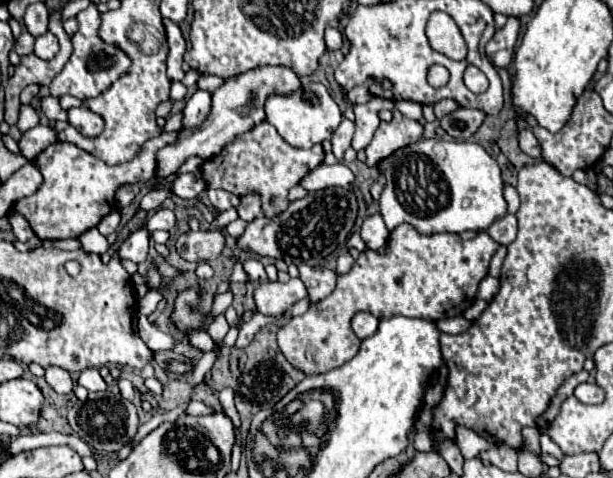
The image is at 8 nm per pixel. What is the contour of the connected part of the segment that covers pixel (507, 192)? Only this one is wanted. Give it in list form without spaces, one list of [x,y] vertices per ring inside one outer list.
[[[508,184],[508,186],[504,188],[504,198],[506,198],[506,202],[508,202],[508,214],[514,214],[514,212],[518,210],[518,206],[520,206],[520,200],[518,200],[518,192],[516,192],[516,188]]]

